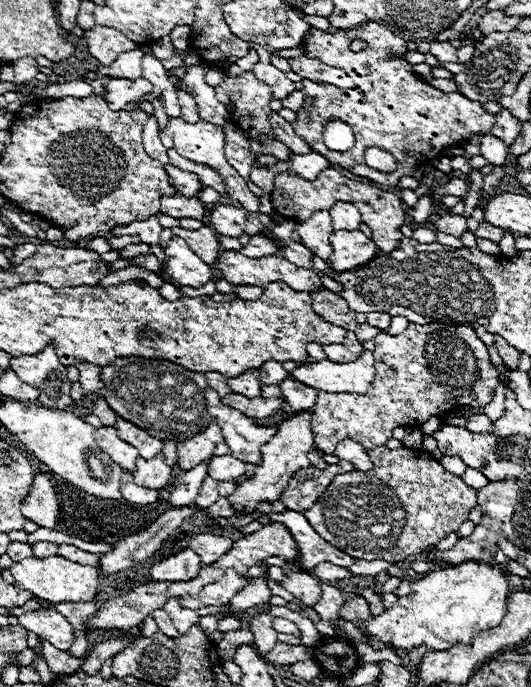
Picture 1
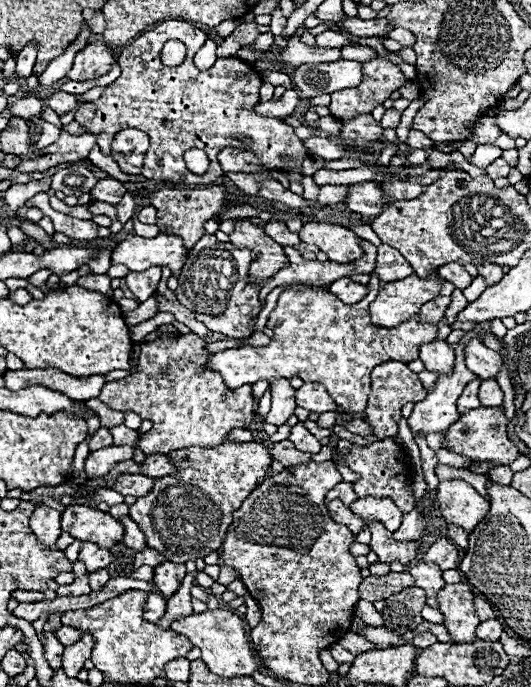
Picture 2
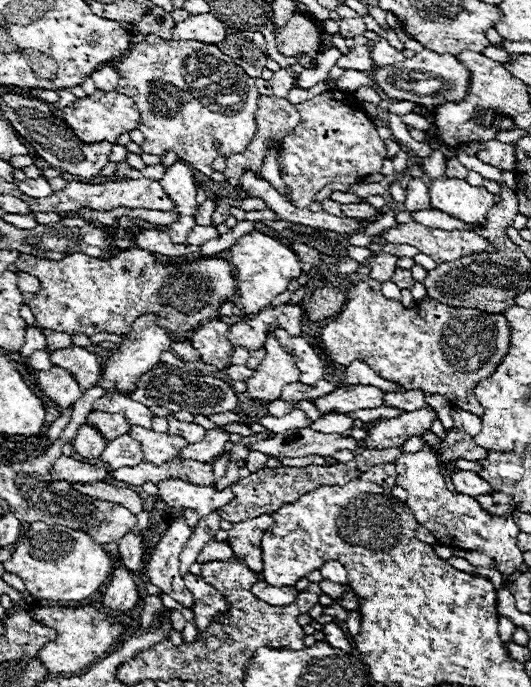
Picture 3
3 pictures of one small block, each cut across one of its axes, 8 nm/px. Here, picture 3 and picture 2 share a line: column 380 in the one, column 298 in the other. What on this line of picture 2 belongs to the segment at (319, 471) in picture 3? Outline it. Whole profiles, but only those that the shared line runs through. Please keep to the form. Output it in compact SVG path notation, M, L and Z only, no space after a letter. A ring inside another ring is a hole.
M282 440L272 444L270 448L270 456L272 460L284 464L284 466L296 466L296 464L308 464L310 462L310 452L300 452L298 448L294 448L294 444L290 440Z

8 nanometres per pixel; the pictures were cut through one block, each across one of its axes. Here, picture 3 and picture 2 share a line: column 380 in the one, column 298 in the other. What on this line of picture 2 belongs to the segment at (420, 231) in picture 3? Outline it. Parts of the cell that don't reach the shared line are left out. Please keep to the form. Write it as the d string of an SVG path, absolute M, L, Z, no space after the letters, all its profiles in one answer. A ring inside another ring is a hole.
M306 222L298 232L304 244L314 244L322 252L328 254L332 262L350 264L362 256L362 248L358 246L358 236L340 224L332 222Z

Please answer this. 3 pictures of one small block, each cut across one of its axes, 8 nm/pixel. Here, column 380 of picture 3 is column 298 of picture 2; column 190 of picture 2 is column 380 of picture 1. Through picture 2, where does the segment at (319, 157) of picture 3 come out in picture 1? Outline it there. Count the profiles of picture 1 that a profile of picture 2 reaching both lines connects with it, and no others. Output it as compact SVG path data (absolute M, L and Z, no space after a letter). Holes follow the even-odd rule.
M368 22L364 28L358 26L354 30L338 30L336 34L326 34L322 30L310 28L304 38L304 44L306 56L316 56L326 64L344 68L352 76L356 86L344 90L332 84L316 84L310 80L302 80L304 104L296 112L292 128L296 128L298 136L304 136L304 140L308 140L308 146L314 152L328 156L332 164L338 164L356 176L368 178L374 184L396 186L402 176L414 176L414 166L426 164L424 160L438 158L442 150L458 146L470 140L474 134L490 134L490 128L496 118L482 110L478 102L470 102L468 98L456 92L446 94L428 86L424 80L418 78L418 74L412 72L412 66L406 60L390 56L390 52L398 56L404 54L406 40L390 32L384 24ZM356 38L362 38L368 48L362 52L352 52L350 42ZM332 120L342 120L352 128L356 142L350 150L334 152L324 146L322 132ZM372 146L390 152L398 160L396 172L382 174L366 166L364 152Z

